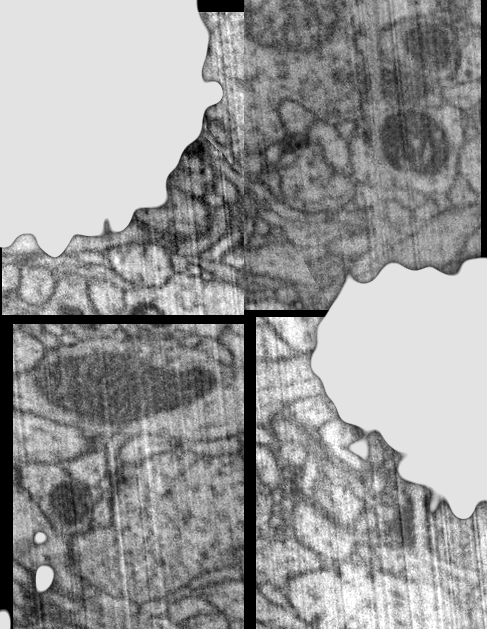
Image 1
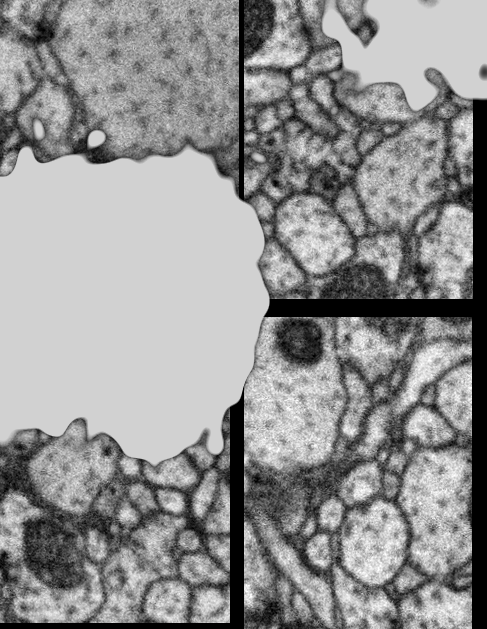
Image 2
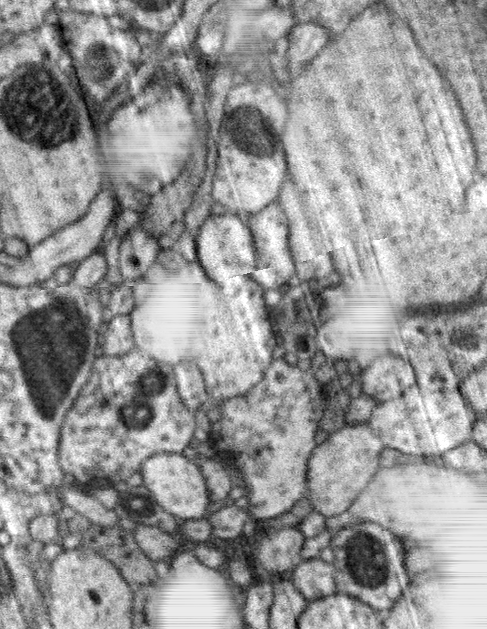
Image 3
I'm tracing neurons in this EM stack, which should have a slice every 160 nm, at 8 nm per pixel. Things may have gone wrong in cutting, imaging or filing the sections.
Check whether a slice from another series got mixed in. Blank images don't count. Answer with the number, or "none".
1

